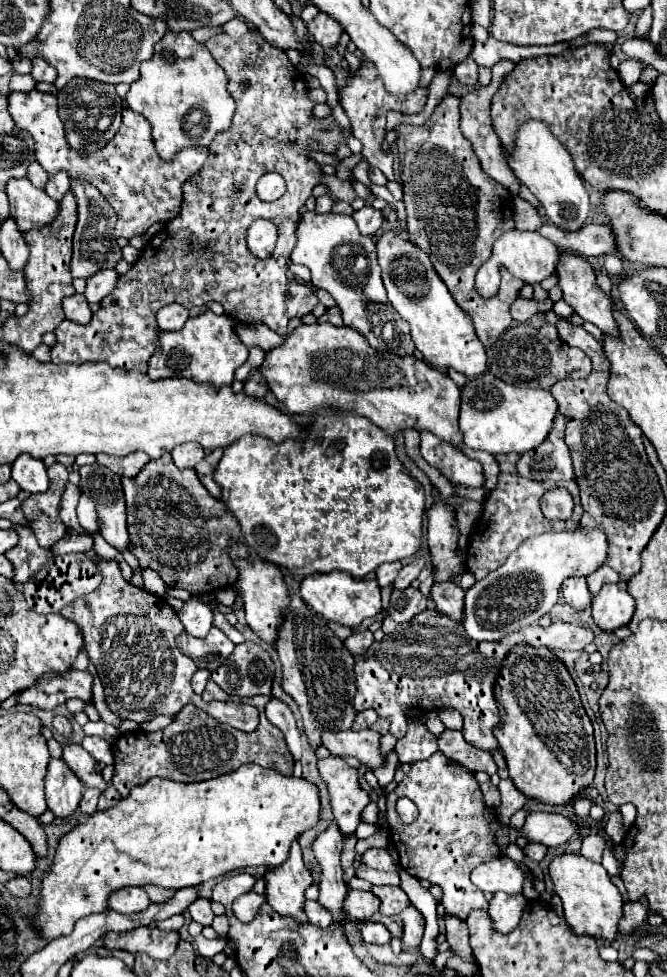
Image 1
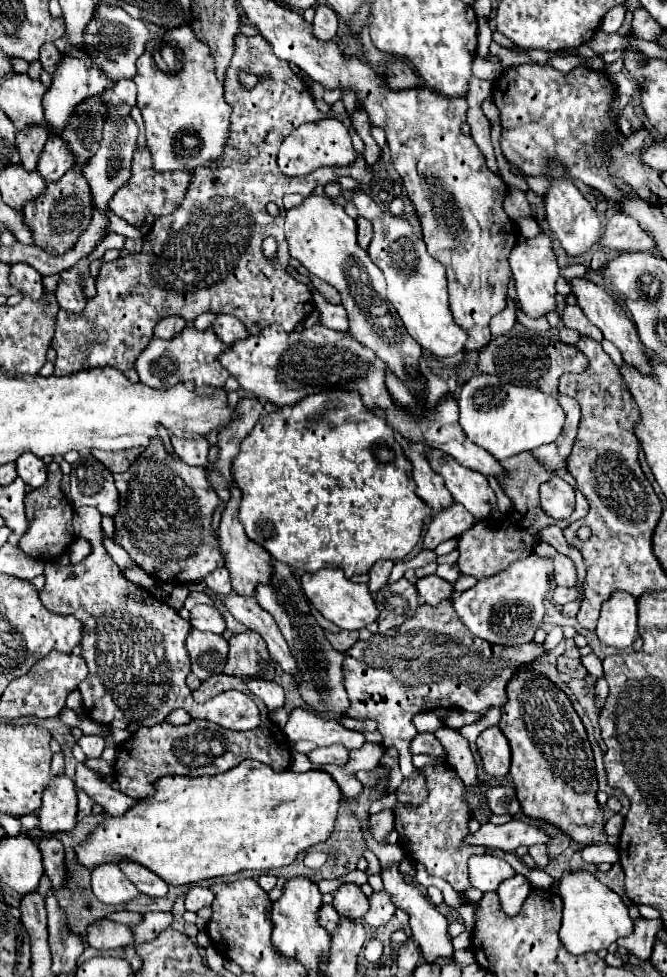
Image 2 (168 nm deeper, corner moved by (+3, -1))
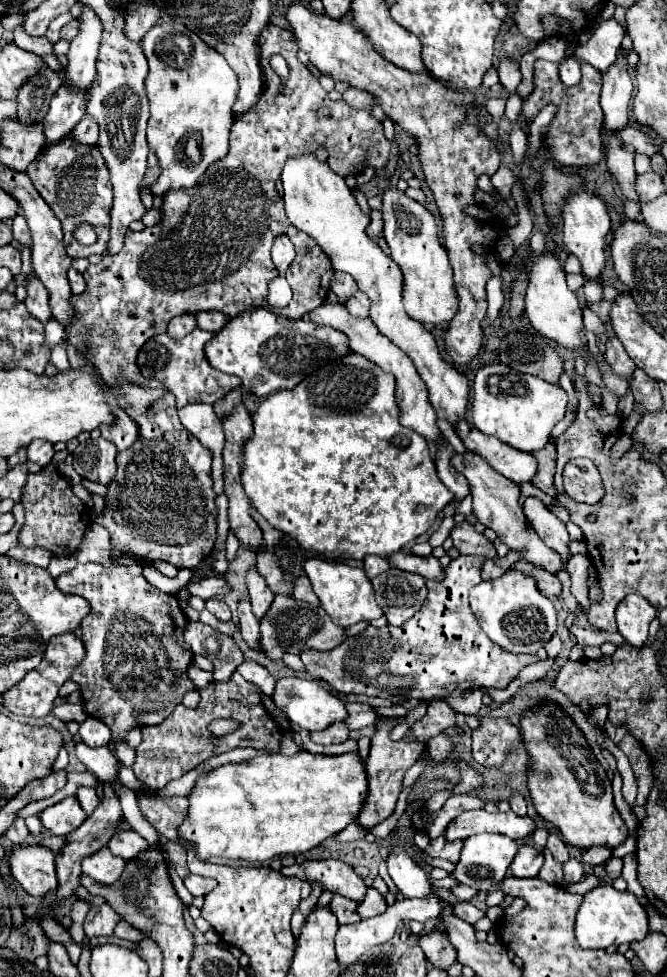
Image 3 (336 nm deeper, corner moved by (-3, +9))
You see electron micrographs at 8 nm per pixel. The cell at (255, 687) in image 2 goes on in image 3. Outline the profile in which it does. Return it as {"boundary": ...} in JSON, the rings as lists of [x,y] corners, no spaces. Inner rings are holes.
{"boundary":[[[241,601],[237,611],[239,611],[239,629],[241,629],[241,635],[243,635],[243,641],[247,643],[249,649],[263,653],[263,651],[259,651],[259,621],[251,613],[251,603]]]}

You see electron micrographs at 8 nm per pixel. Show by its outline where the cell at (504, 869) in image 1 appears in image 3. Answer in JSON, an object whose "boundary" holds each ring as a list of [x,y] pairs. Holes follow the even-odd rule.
{"boundary":[[[495,833],[471,835],[471,837],[465,839],[463,853],[461,853],[459,863],[455,865],[453,877],[459,879],[463,885],[469,885],[477,891],[491,891],[505,879],[507,869],[509,869],[511,861],[515,859],[517,851],[519,851],[517,843],[507,835],[495,835]]]}

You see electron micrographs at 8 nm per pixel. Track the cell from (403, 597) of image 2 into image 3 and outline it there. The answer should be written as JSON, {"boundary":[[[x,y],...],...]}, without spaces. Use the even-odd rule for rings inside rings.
{"boundary":[[[391,567],[371,583],[377,603],[383,609],[389,625],[401,625],[411,619],[427,597],[425,579],[417,573],[407,573],[397,567]]]}

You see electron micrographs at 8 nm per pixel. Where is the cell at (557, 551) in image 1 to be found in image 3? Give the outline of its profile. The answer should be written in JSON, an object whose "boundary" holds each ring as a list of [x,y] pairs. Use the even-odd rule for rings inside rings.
{"boundary":[[[509,569],[493,581],[481,581],[469,593],[471,609],[493,643],[511,653],[537,653],[557,629],[557,613],[553,603],[541,595],[531,575]]]}

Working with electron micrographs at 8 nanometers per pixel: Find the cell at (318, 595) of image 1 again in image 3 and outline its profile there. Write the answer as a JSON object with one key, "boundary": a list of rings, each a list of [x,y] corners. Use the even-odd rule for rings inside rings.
{"boundary":[[[315,557],[315,559],[309,559],[305,563],[305,573],[307,573],[309,581],[313,583],[313,591],[319,597],[323,609],[327,611],[327,615],[331,617],[331,621],[335,625],[351,627],[359,621],[371,621],[371,619],[379,619],[383,615],[381,607],[375,601],[371,581],[367,579],[363,569]]]}

